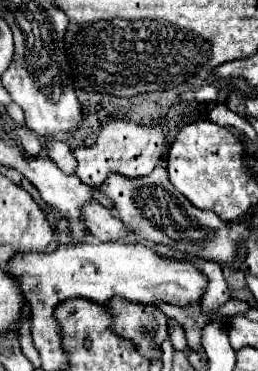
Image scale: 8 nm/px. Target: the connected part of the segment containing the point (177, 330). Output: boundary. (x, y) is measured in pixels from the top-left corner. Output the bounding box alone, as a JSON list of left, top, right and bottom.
[168,319,187,351]

